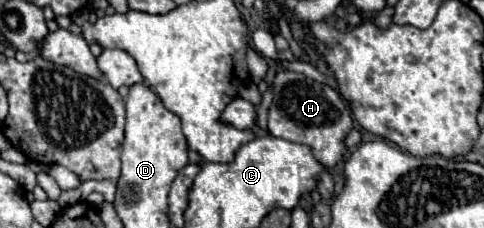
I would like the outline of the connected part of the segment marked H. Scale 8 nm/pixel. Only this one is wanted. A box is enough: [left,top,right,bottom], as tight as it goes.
[269,71,353,167]

